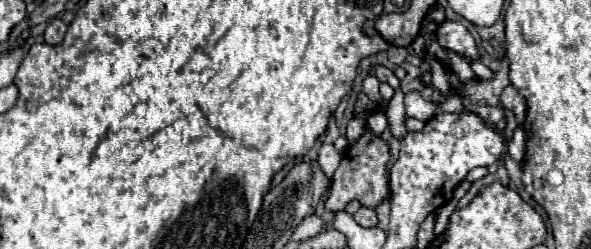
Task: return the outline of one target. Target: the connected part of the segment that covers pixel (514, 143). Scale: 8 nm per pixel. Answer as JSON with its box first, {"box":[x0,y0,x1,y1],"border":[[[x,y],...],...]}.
{"box":[507,128,525,162],"border":[[[517,128],[515,130],[515,134],[513,134],[507,150],[509,150],[509,156],[515,162],[521,162],[523,160],[523,156],[525,156],[525,134],[523,134],[523,128]]]}

